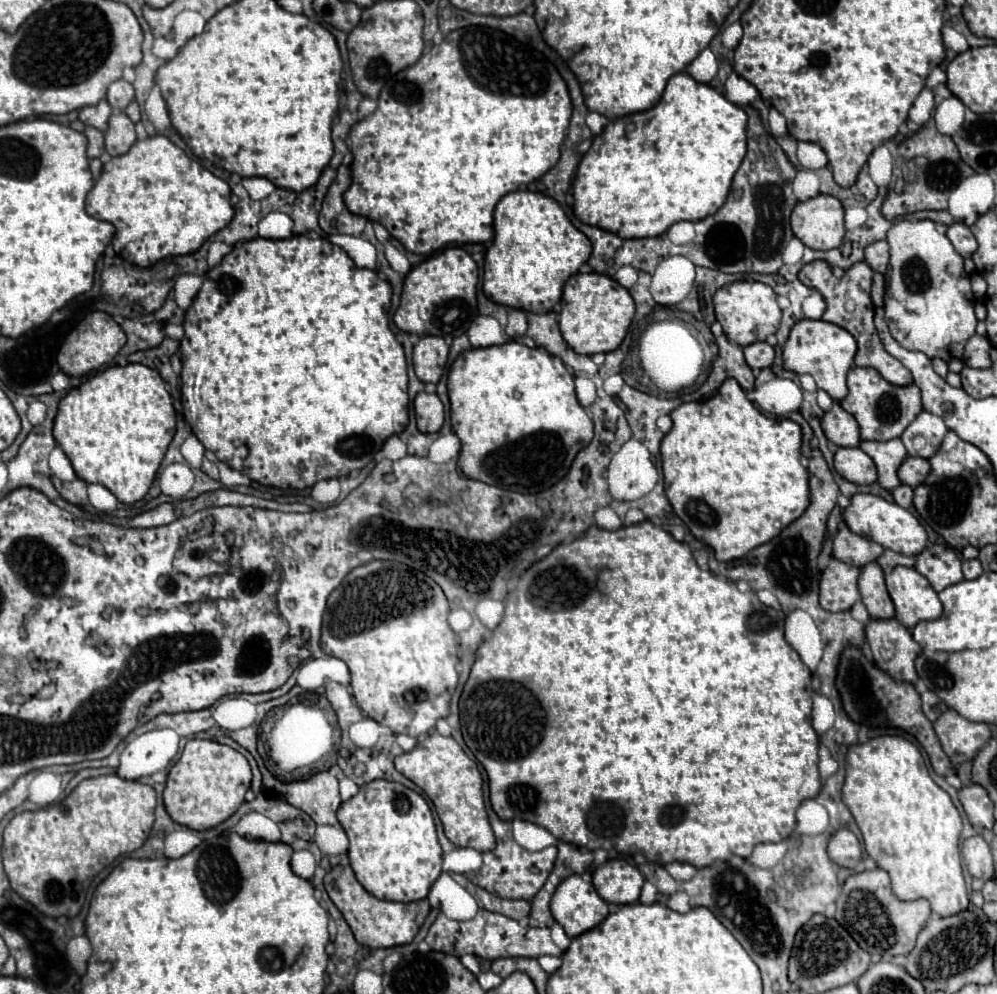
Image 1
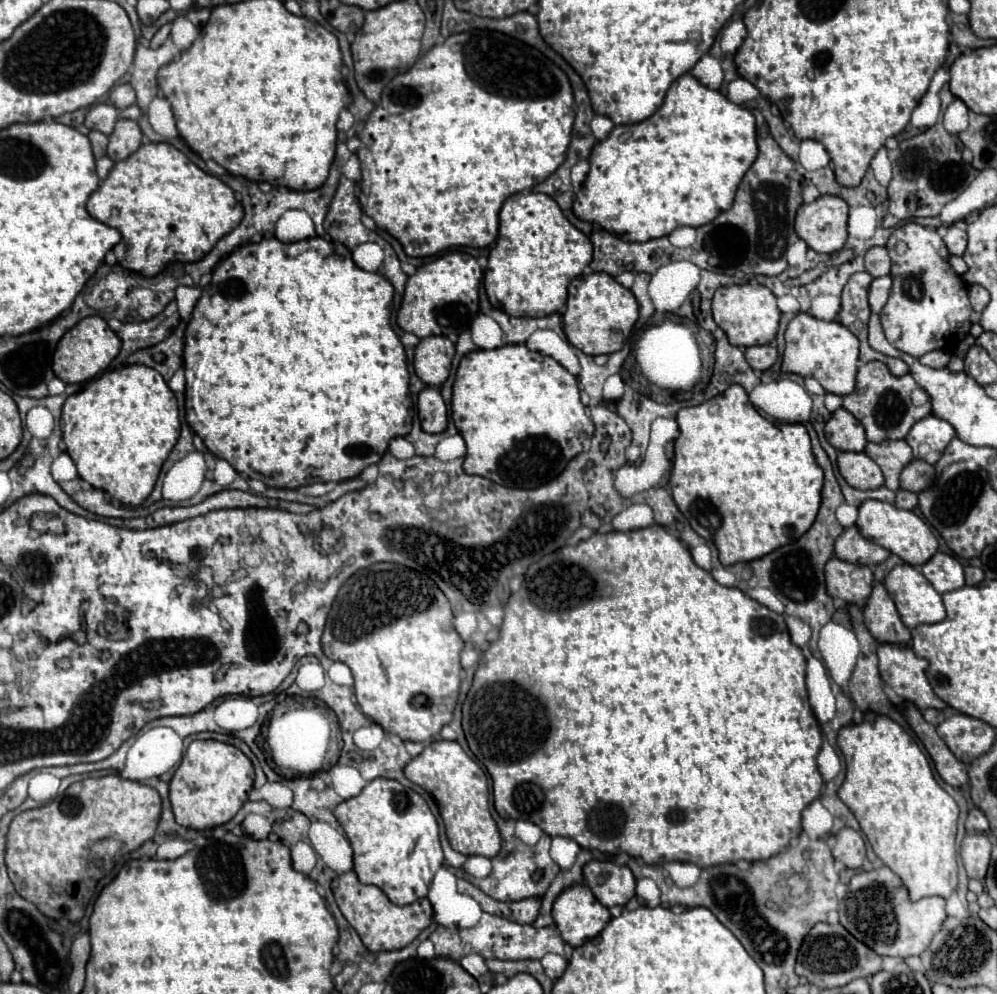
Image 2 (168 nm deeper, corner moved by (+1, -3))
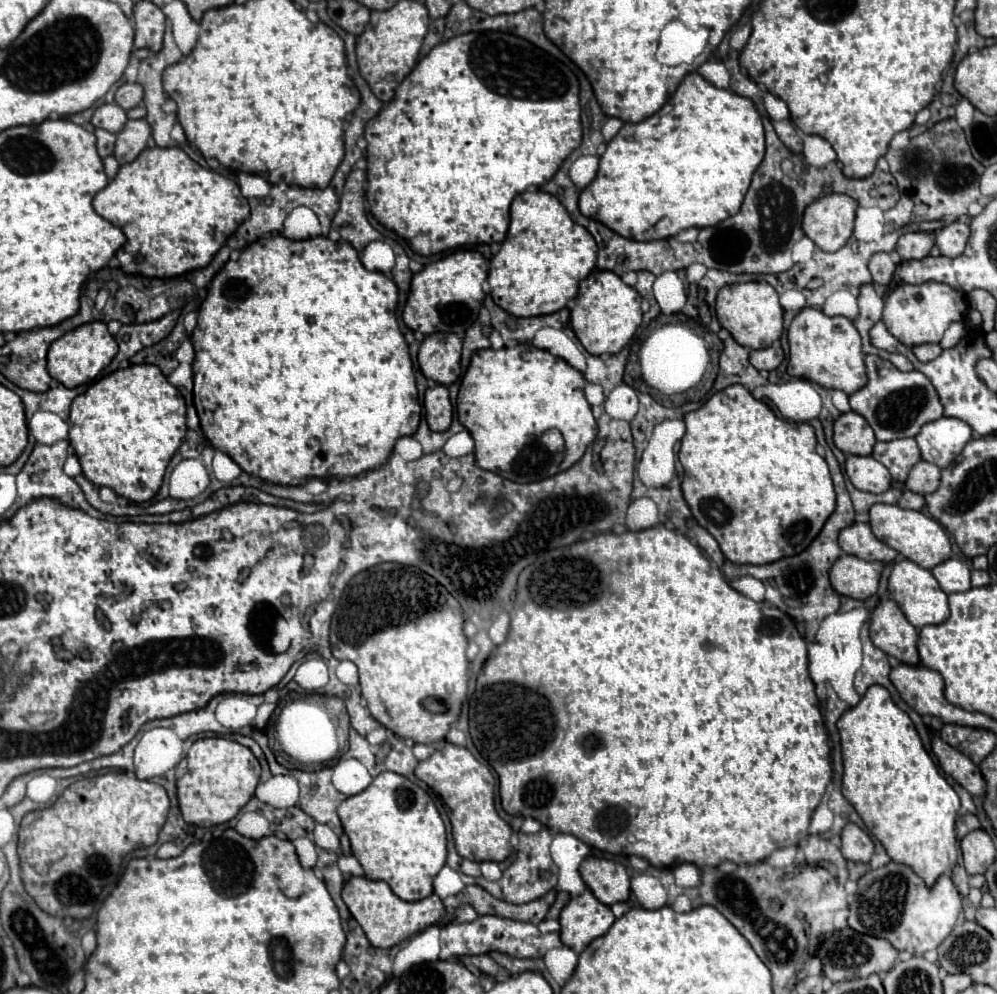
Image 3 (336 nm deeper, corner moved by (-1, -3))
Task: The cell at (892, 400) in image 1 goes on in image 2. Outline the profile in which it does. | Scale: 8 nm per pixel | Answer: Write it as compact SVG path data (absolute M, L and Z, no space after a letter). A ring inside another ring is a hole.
M878 360L860 362L856 380L858 380L856 390L852 394L844 396L844 408L862 422L868 442L906 438L906 434L910 432L914 422L926 418L932 412L930 400L924 406L914 406L912 392L918 388L914 378L910 374L894 376L884 362L878 362Z

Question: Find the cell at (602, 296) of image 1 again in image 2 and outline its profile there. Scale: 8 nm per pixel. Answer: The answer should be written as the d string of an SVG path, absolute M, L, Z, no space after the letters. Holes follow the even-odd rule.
M592 272L588 276L578 276L570 282L568 304L564 312L564 332L572 346L584 354L612 354L618 352L628 340L634 324L638 320L638 302L634 294L620 286L610 274Z

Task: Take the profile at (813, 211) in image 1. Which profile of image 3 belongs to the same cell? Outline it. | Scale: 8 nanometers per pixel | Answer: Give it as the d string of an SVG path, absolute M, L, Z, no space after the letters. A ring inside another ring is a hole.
M826 194L806 208L802 230L820 250L840 250L852 236L856 208L858 202L846 194Z

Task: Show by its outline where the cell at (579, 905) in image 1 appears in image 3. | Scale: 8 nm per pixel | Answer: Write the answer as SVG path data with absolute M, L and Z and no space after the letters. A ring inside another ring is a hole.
M590 890L570 898L560 914L560 938L580 954L594 938L604 936L614 922L612 910L598 902Z

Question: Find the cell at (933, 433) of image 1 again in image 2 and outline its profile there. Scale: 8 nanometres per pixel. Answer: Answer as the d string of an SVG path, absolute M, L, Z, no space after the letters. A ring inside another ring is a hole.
M930 414L912 426L906 436L906 442L910 444L914 458L926 460L928 464L936 464L944 448L950 444L952 436L956 436L952 424Z

